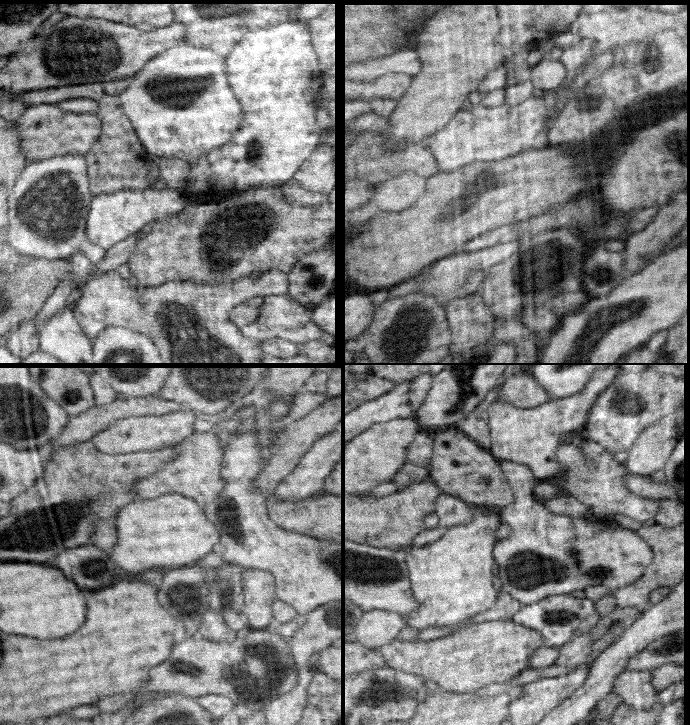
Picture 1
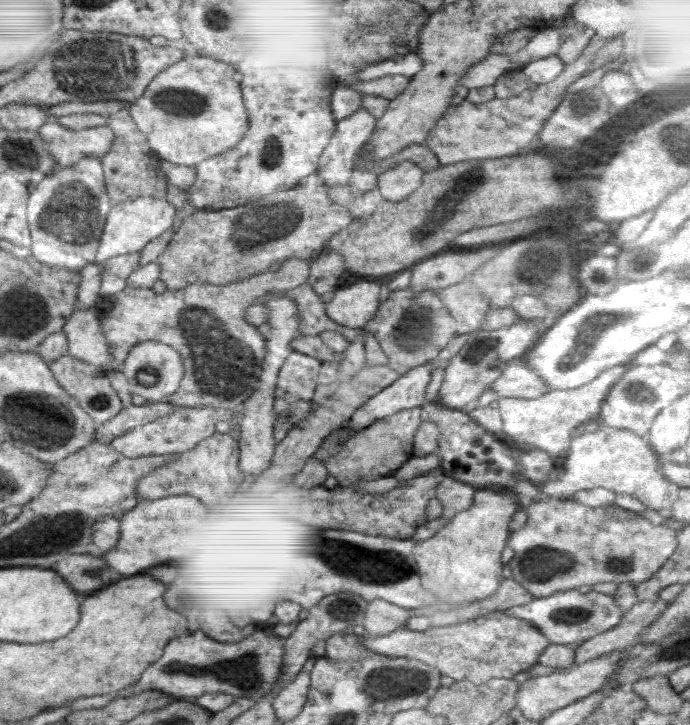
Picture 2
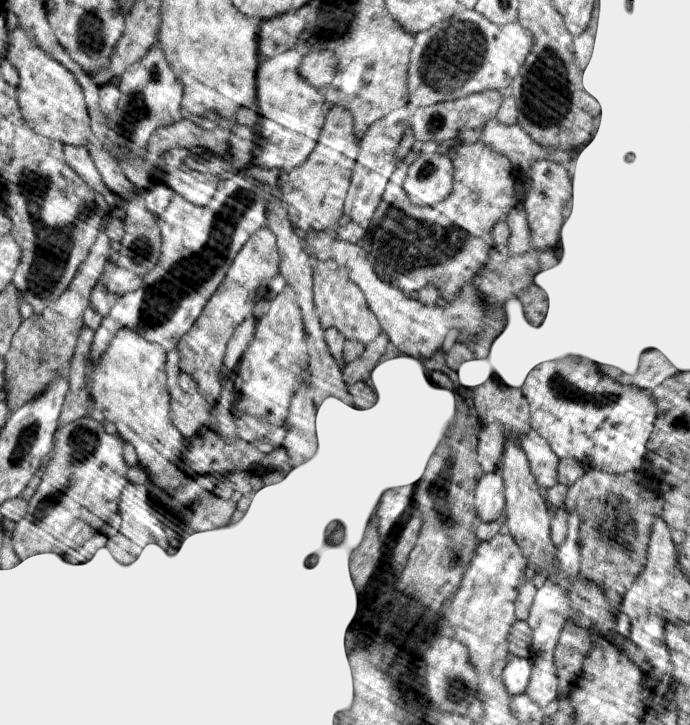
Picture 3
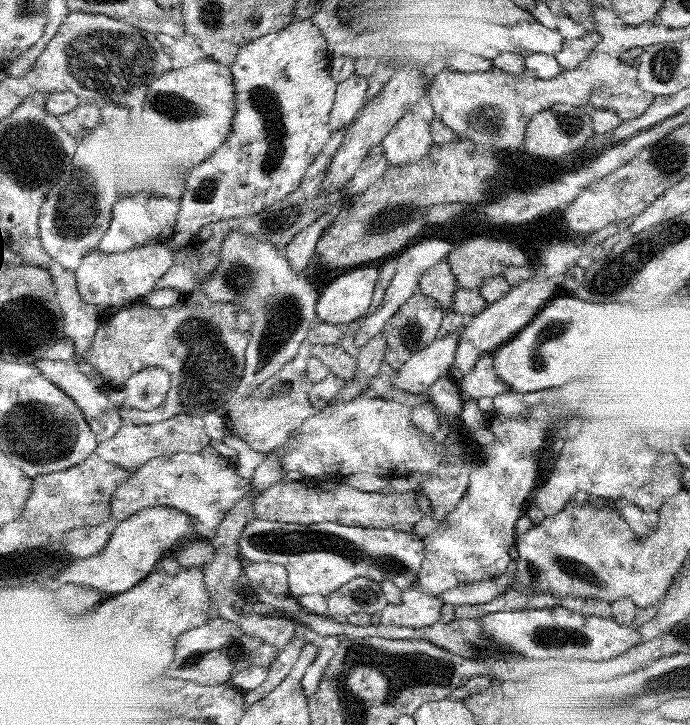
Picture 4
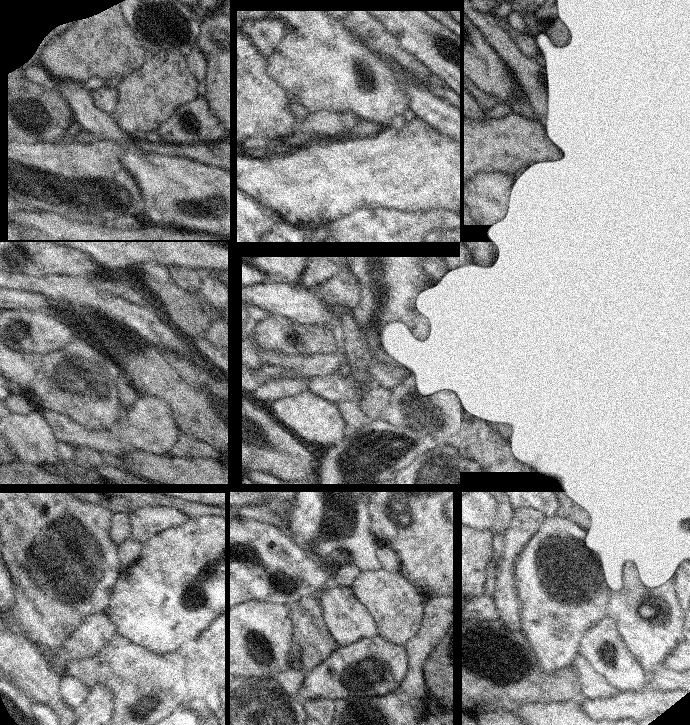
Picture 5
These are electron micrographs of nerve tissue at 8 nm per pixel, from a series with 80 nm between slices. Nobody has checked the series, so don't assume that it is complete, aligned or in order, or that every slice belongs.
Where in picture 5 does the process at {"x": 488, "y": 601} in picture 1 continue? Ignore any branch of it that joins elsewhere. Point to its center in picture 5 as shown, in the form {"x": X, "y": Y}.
{"x": 417, "y": 167}

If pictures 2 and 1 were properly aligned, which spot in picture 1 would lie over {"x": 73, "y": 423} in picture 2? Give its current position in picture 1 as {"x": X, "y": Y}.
{"x": 48, "y": 415}

